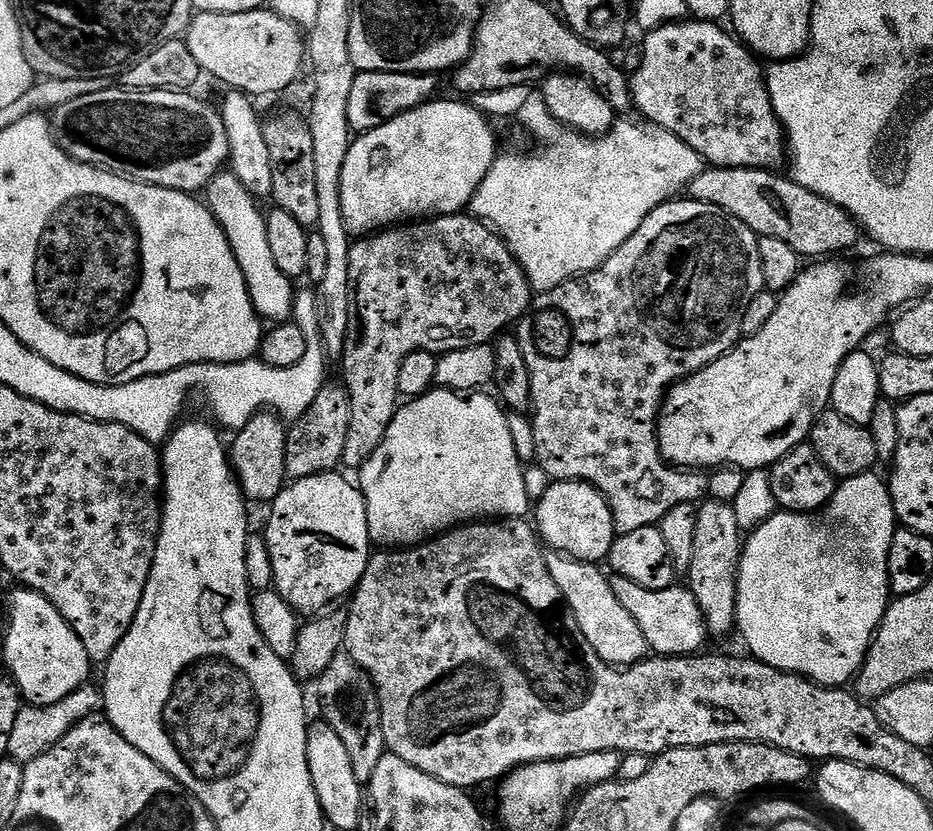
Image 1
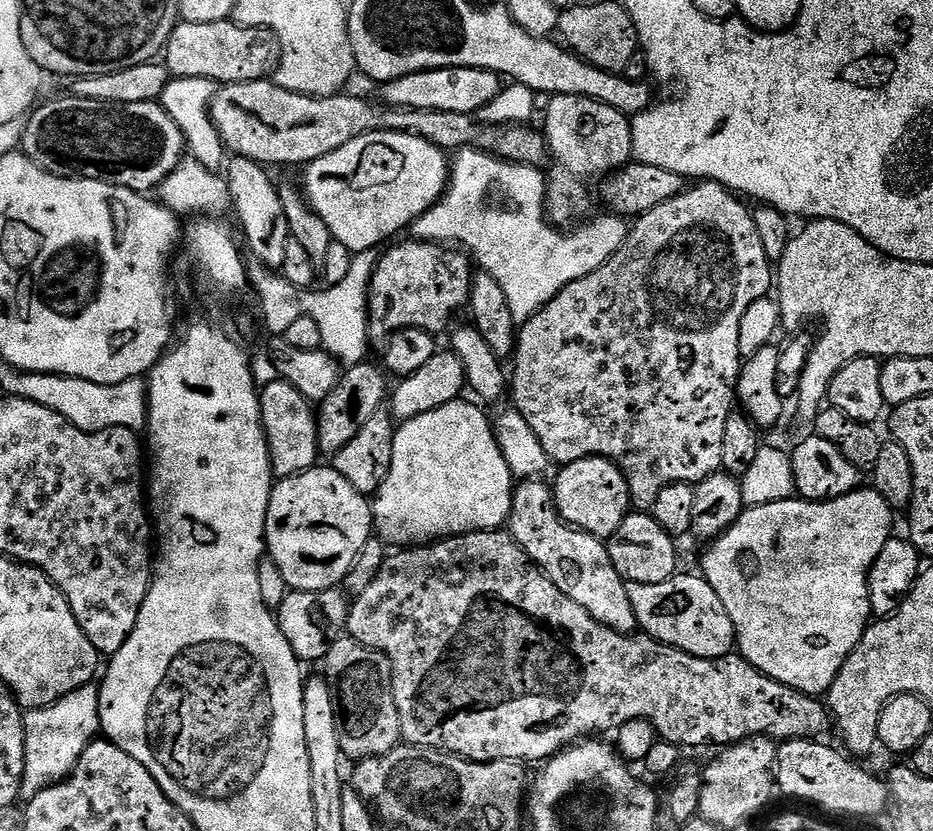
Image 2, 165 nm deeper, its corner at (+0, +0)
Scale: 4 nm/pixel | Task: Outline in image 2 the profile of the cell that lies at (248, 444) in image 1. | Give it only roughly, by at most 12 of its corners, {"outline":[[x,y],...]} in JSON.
{"outline":[[290,382],[259,389],[272,471],[317,467],[316,412]]}

